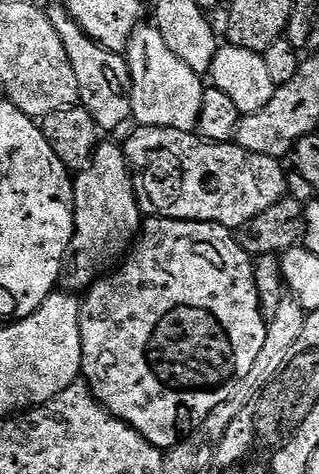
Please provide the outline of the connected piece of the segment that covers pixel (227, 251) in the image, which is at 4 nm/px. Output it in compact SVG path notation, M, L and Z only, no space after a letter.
M147 217L142 220L141 230L129 254L110 273L100 277L93 286L87 288L79 304L82 378L87 388L95 395L96 401L121 422L127 423L145 441L149 441L160 451L166 453L176 447L182 439L189 438L195 430L237 389L241 377L249 374L253 361L261 354L261 345L265 345L267 320L261 313L257 297L257 281L252 255L235 240L232 228L219 223L198 223L188 219L157 219Z

